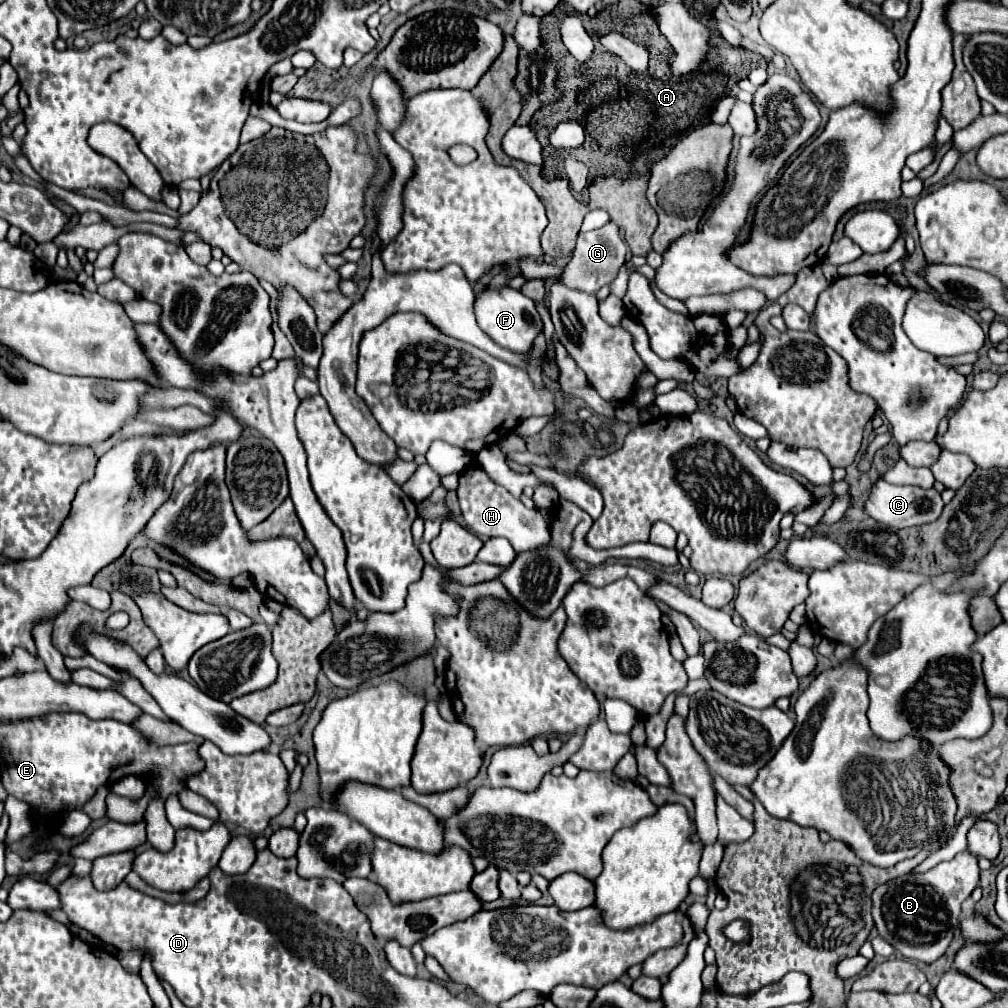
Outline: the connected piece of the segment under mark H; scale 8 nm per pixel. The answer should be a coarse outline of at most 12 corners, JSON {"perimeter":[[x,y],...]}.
{"perimeter":[[470,463],[458,479],[466,527],[516,551],[546,545],[542,513]]}

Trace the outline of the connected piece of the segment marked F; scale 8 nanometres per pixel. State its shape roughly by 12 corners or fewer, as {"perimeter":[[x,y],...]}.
{"perimeter":[[508,285],[474,301],[480,329],[526,353],[542,329],[534,301]]}

